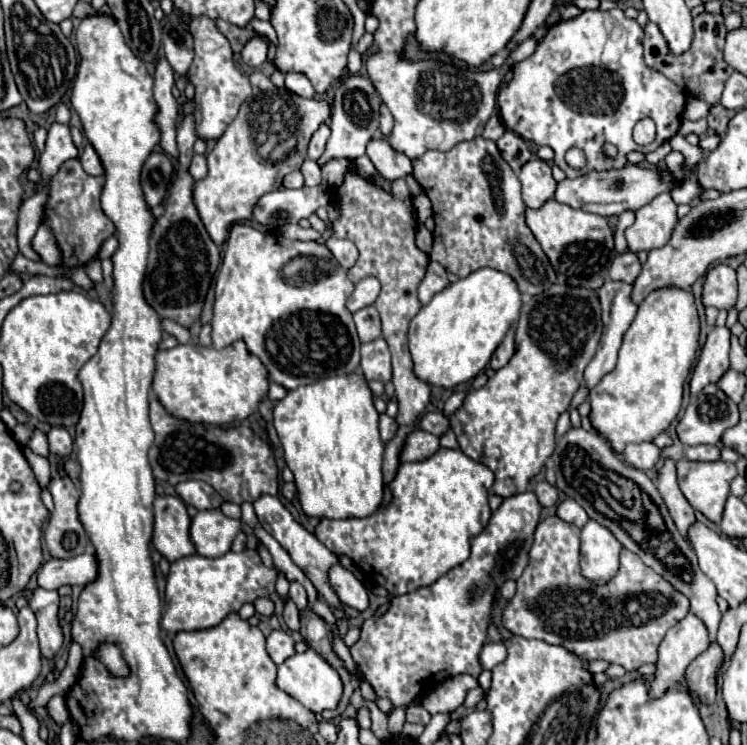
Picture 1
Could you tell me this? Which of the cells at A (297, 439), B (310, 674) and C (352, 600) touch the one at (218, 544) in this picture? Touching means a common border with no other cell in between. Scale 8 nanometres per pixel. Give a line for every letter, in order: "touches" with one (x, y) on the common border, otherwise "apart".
A: apart
B: apart
C: apart

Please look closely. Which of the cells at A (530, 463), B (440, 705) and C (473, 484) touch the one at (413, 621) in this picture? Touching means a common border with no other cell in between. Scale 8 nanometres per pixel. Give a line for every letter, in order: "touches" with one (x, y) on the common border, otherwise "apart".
A: touches (515, 494)
B: touches (446, 679)
C: touches (453, 566)

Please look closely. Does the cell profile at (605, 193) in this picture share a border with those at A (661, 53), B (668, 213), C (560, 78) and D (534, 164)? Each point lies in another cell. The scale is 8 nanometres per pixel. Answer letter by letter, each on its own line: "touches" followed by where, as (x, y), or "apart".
A: apart
B: touches (652, 199)
C: touches (597, 171)
D: touches (554, 189)

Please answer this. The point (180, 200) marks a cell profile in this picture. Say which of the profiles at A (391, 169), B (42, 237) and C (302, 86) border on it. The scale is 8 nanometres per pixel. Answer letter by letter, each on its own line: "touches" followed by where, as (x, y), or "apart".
A: apart
B: apart
C: apart

